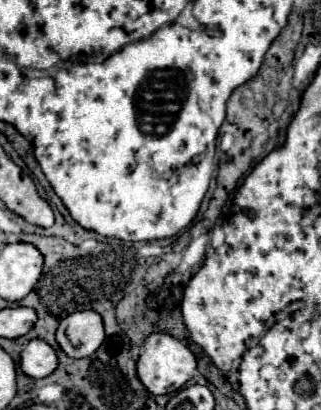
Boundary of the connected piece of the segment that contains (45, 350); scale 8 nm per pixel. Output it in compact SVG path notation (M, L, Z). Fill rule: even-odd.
M31 339L21 353L21 369L33 379L51 375L59 365L55 349L43 339Z

